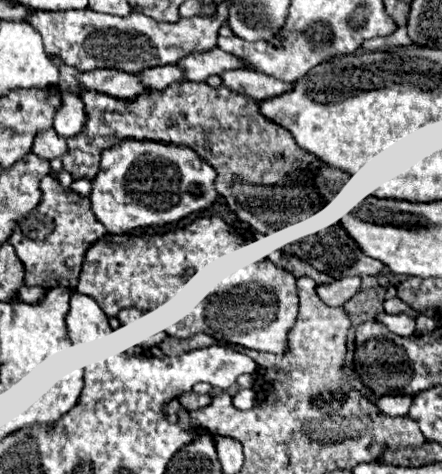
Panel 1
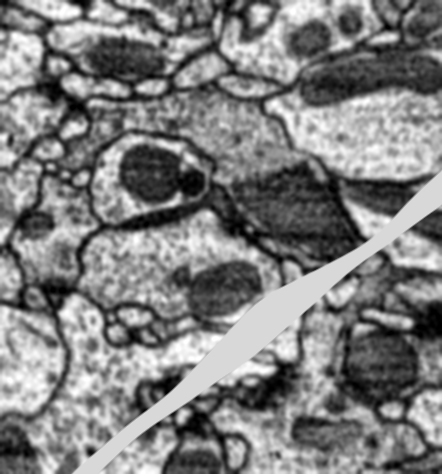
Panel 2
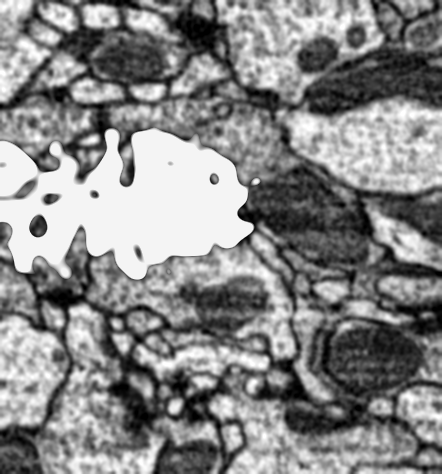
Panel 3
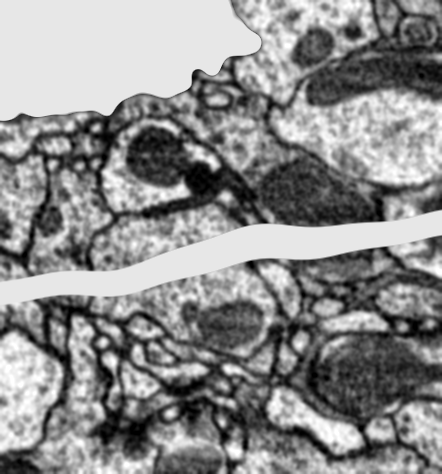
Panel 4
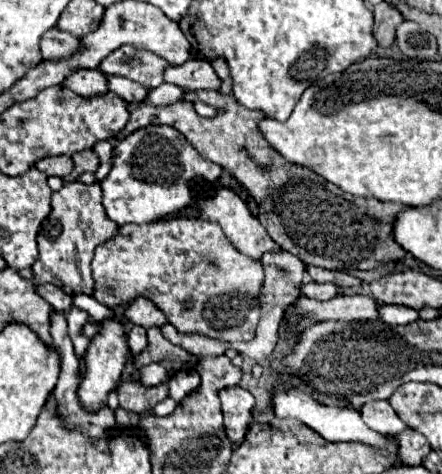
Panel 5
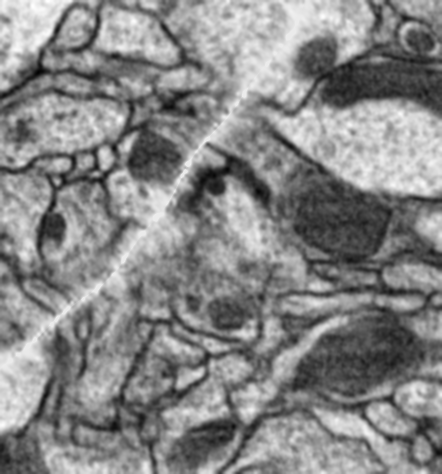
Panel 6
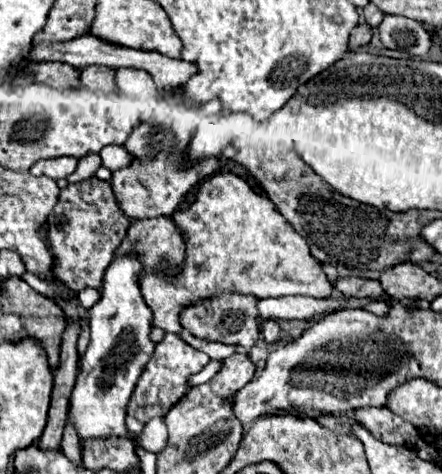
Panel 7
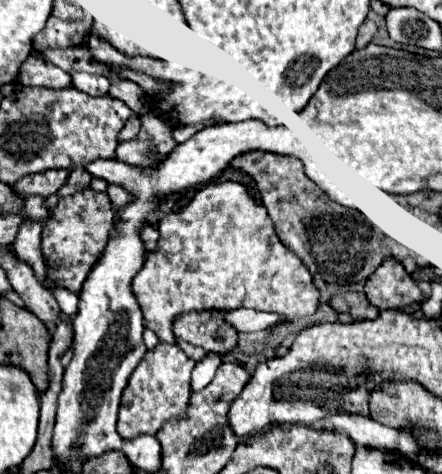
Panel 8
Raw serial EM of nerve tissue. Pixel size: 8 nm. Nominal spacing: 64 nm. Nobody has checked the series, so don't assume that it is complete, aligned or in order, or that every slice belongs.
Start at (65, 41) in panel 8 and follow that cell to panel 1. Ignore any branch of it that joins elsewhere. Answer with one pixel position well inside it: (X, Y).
(108, 2)

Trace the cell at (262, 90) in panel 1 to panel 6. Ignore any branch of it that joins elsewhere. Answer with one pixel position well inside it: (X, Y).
(186, 78)

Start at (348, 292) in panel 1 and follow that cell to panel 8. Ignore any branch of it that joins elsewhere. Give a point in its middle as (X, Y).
(220, 252)

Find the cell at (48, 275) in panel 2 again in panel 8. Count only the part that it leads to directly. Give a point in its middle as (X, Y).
(76, 231)

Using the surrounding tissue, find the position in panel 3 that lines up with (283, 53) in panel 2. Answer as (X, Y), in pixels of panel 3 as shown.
(294, 65)

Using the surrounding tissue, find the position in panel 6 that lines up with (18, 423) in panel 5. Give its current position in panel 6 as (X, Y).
(21, 411)

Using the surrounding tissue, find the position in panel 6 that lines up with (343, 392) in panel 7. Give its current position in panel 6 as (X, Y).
(347, 387)

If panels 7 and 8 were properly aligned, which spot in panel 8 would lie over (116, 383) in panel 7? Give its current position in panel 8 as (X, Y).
(103, 393)

